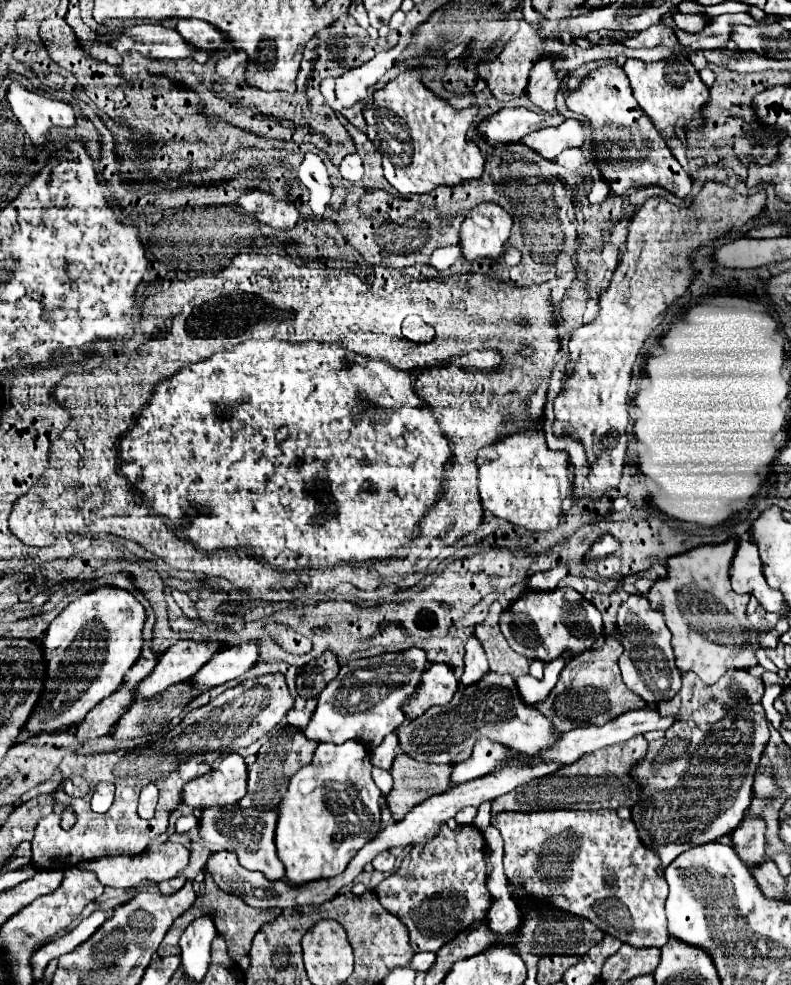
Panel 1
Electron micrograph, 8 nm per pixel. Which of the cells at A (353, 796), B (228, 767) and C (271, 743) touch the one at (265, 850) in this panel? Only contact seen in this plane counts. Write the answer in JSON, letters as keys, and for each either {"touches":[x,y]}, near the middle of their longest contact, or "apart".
{"A":{"touches":[276,846]},"B":{"touches":[218,805]},"C":{"touches":[256,808]}}

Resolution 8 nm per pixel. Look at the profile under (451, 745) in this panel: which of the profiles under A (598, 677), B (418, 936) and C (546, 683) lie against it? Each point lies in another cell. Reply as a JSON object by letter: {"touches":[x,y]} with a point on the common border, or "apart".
{"A":{"touches":[547,718]},"B":"apart","C":{"touches":[520,694]}}

